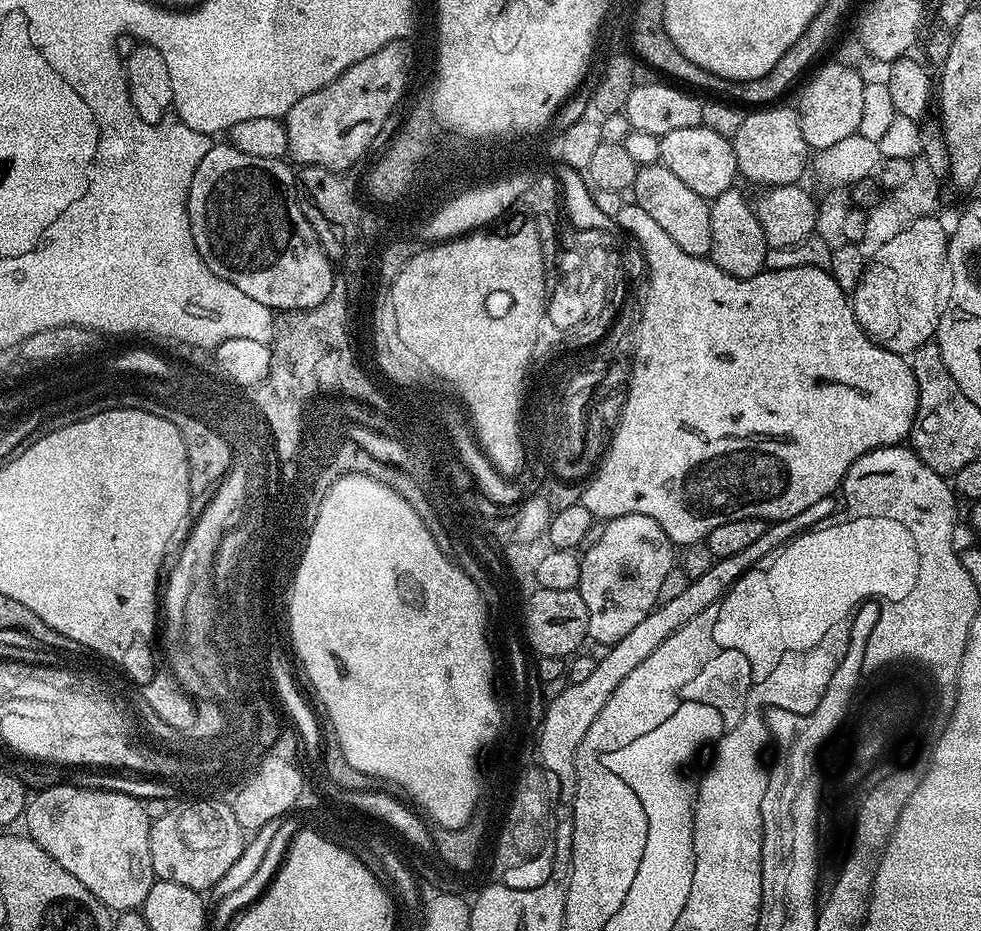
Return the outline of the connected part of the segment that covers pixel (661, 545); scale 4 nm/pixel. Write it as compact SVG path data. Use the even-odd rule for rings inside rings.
M626 514L607 521L602 538L580 556L578 591L582 602L586 602L588 640L603 646L622 642L656 607L662 581L677 560L677 549L654 518L646 518L646 514Z

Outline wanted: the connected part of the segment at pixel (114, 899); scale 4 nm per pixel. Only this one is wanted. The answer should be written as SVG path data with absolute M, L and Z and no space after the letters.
M59 784L45 792L35 793L27 801L22 817L27 835L32 837L50 858L63 866L104 903L105 908L116 914L123 914L139 909L146 902L146 894L150 894L150 886L156 875L150 862L150 830L152 820L143 808L141 801L135 796L104 792L101 788L81 788L74 784Z

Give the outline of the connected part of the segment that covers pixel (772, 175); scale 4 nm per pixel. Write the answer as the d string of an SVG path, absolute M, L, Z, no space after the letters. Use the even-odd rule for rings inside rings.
M764 108L761 112L748 112L738 134L731 137L736 171L752 184L764 184L777 188L803 181L804 171L808 168L810 149L802 134L800 113L792 108Z

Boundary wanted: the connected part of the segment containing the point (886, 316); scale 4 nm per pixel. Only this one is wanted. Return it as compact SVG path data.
M935 215L913 220L900 233L894 234L883 245L875 249L876 256L867 261L860 285L851 293L852 313L864 332L871 336L886 352L914 354L922 345L935 337L940 319L950 302L952 271L948 268L948 238L944 224Z

